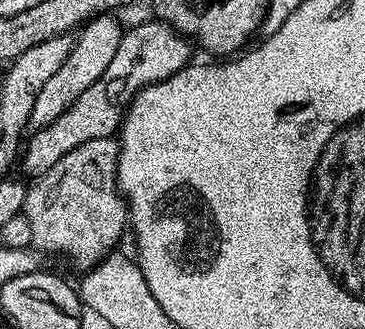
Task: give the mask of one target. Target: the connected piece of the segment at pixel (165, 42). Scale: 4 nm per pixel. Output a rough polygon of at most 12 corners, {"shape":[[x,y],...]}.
{"shape":[[166,23],[122,34],[107,73],[28,136],[35,181],[83,141],[114,138],[144,87],[190,66]]}

